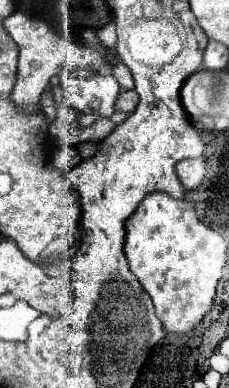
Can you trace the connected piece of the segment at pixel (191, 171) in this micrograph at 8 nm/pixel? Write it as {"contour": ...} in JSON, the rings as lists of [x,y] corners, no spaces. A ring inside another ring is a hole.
{"contour":[[[184,159],[176,165],[176,173],[178,173],[178,179],[182,181],[184,189],[196,189],[204,175],[206,175],[206,161],[204,159]]]}

